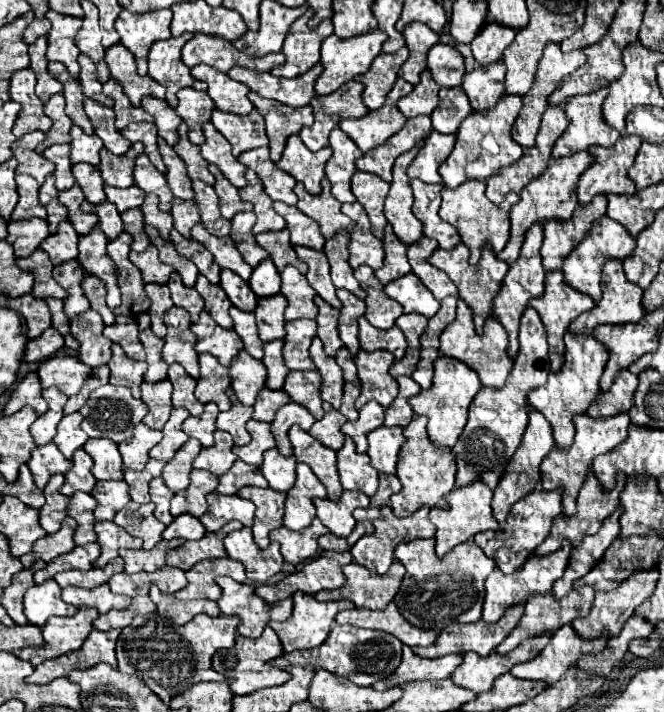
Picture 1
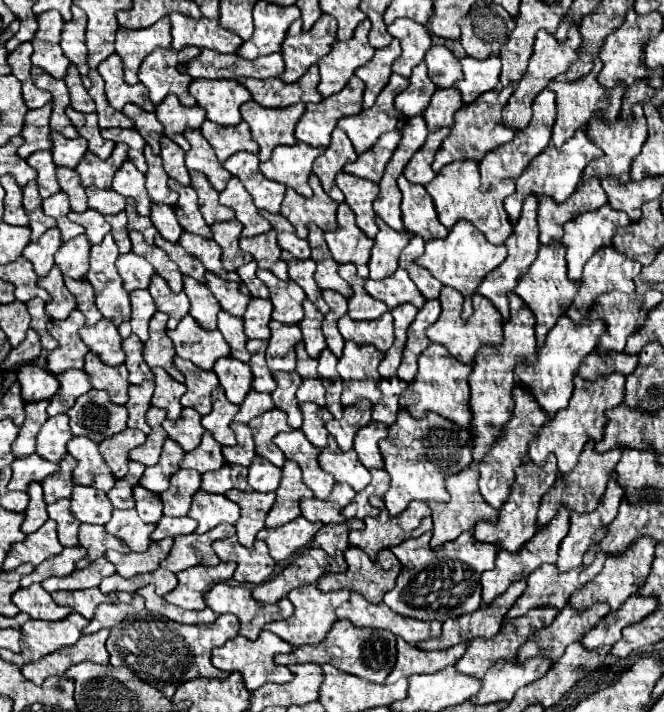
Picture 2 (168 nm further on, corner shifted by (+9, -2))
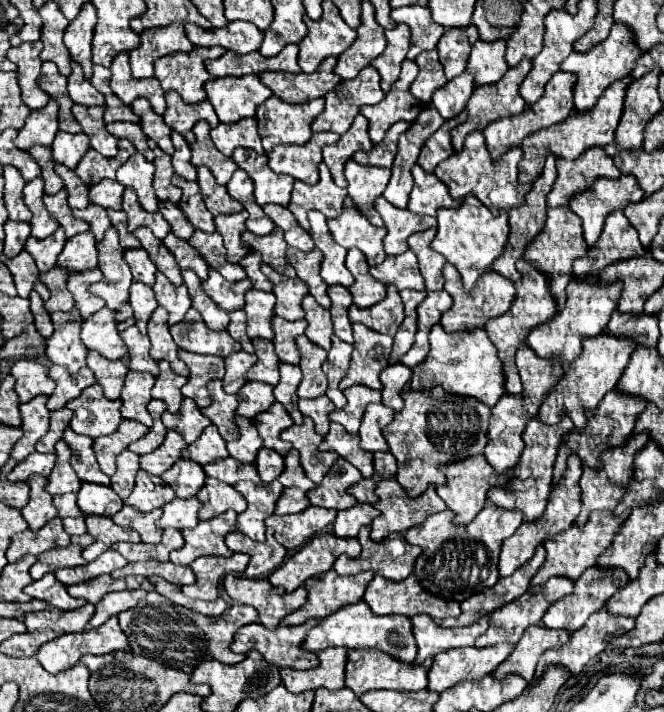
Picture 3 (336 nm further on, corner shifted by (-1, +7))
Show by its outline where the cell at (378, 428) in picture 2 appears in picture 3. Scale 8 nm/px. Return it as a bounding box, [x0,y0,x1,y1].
[360,404,394,452]

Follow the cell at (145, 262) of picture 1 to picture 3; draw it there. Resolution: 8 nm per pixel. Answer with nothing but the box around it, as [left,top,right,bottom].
[124,248,156,286]

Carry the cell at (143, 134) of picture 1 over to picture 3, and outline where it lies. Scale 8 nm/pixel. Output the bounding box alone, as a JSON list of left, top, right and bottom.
[106,122,154,160]

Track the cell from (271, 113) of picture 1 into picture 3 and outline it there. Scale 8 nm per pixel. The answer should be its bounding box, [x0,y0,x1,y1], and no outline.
[256,98,324,152]

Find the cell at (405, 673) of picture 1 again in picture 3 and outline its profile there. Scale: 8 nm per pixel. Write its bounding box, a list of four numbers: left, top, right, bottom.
[412,614,488,664]

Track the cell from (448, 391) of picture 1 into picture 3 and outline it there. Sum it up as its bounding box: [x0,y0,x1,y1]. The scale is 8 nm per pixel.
[410,324,506,406]

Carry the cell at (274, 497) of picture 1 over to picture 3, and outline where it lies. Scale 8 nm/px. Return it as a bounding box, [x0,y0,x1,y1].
[234,480,282,542]

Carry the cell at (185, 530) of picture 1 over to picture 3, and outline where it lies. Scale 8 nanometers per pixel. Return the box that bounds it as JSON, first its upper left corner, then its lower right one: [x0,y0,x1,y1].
[158,498,198,528]

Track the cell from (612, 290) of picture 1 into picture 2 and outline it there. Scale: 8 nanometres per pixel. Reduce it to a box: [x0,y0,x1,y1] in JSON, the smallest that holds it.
[566,247,642,321]

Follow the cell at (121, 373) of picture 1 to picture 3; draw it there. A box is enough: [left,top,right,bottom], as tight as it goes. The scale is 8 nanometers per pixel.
[86,352,128,400]

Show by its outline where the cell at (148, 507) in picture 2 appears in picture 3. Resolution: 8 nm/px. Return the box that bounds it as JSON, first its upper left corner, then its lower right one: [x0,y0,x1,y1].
[126,470,174,512]

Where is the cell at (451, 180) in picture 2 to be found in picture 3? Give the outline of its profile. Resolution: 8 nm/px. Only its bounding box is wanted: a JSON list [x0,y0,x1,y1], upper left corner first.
[434,130,530,212]

